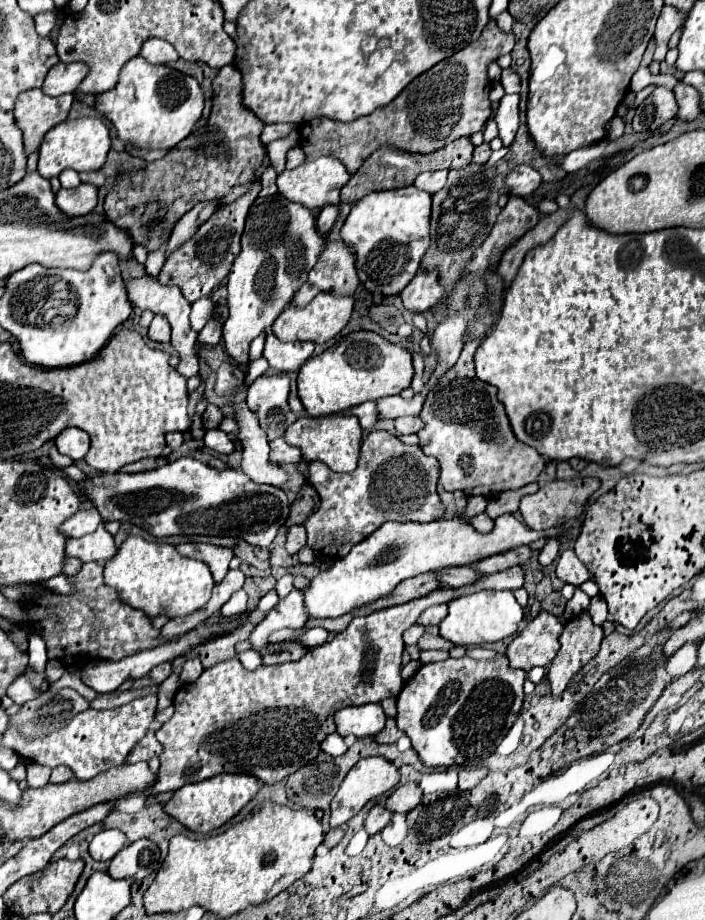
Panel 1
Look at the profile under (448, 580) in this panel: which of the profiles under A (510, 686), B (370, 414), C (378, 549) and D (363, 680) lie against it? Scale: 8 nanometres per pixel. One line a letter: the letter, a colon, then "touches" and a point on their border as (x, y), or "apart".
A: apart
B: apart
C: touches (454, 566)
D: touches (465, 585)

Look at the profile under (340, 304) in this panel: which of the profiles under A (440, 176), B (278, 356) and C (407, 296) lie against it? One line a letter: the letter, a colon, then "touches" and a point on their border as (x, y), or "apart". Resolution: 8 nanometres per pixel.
A: apart
B: touches (290, 341)
C: apart

